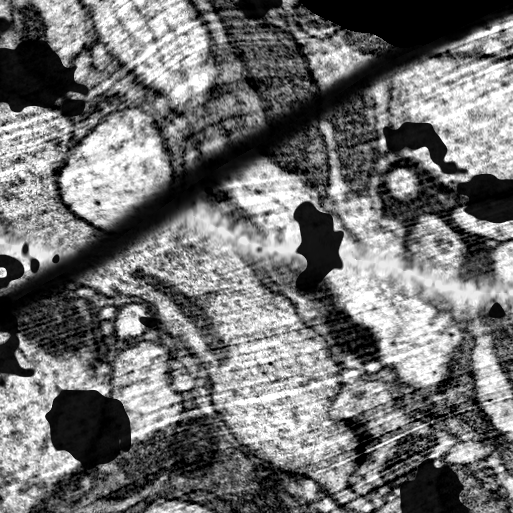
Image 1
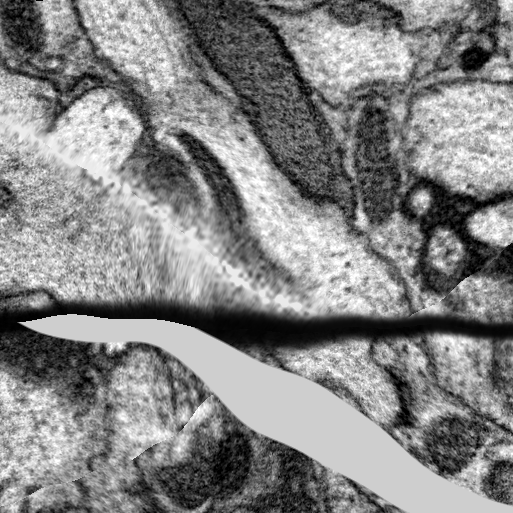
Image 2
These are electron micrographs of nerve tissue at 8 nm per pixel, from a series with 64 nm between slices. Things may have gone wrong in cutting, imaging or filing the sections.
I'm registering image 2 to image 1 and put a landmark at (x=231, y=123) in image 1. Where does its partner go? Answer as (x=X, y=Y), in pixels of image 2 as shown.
(x=200, y=96)

